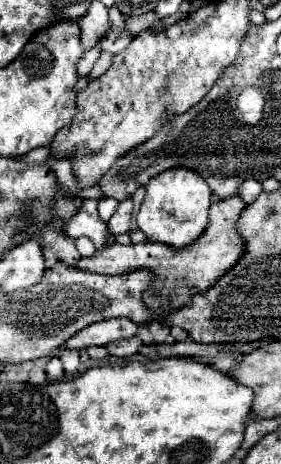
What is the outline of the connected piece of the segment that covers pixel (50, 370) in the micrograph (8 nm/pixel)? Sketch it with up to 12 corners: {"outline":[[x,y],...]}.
{"outline":[[53,357],[45,367],[51,381],[59,381],[65,375],[59,357]]}

